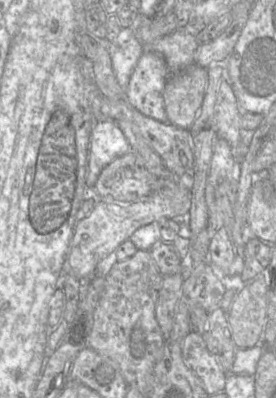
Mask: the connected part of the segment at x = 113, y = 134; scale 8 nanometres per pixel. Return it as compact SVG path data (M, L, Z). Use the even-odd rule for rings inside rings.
M115 120L99 121L89 138L89 158L82 201L100 201L94 185L102 169L117 157L127 154L131 147Z

